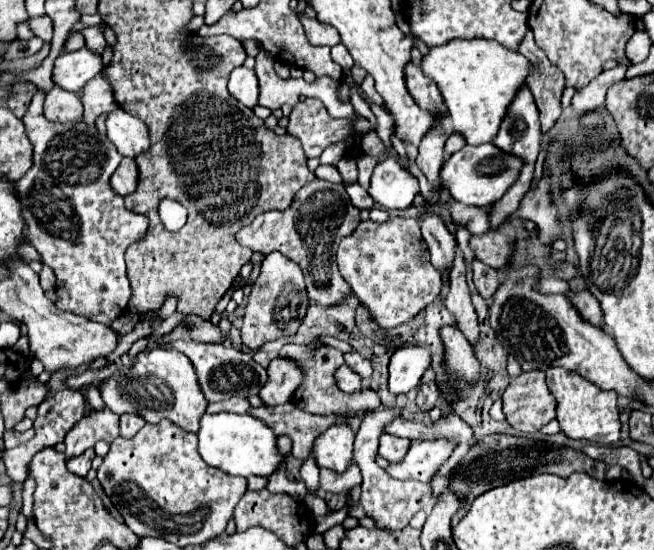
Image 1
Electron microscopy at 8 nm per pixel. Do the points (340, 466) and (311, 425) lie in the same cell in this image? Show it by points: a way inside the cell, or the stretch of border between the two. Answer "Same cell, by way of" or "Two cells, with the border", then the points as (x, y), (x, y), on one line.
Two cells, with the border (312, 455), (312, 449), (315, 440), (317, 440), (319, 436), (322, 436), (329, 428), (331, 428), (331, 426), (335, 426), (335, 424), (349, 423)

